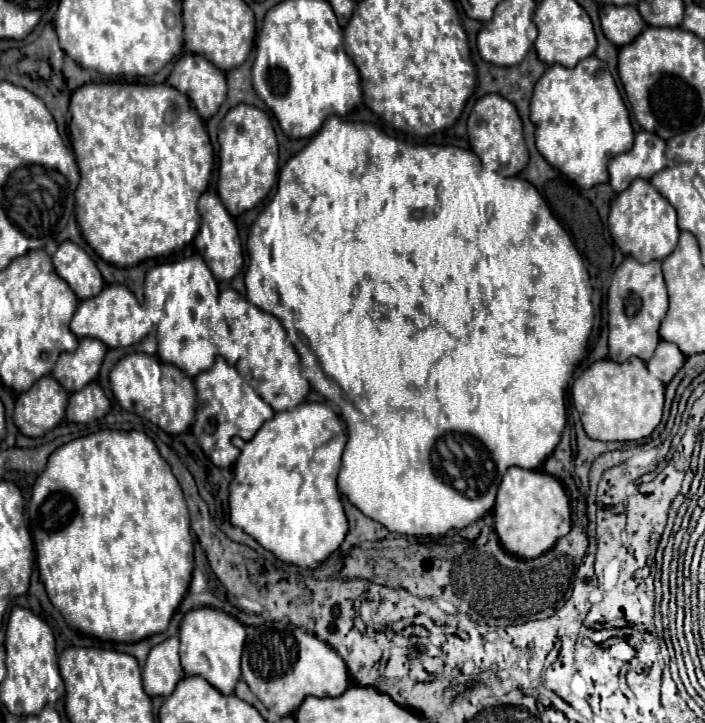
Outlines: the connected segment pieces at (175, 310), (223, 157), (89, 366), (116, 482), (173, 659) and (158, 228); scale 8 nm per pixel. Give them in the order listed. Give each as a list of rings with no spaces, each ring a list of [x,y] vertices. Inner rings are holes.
[[[200,254],[176,262],[156,264],[146,272],[143,288],[145,302],[138,304],[144,306],[146,316],[152,322],[152,330],[148,334],[154,333],[156,336],[157,356],[162,362],[178,366],[190,378],[208,370],[218,354],[236,367],[236,360],[240,360],[240,346],[230,338],[226,322],[212,320],[214,309],[224,315],[220,304],[222,289],[208,272],[204,260],[200,260]]]
[[[238,104],[234,106],[218,128],[220,140],[220,176],[218,176],[218,196],[232,216],[238,216],[254,208],[264,200],[276,182],[278,174],[278,142],[272,120],[268,112]]]
[[[82,338],[74,352],[62,352],[58,356],[52,376],[56,376],[68,392],[78,392],[84,384],[96,380],[104,354],[106,346],[100,340]]]
[[[110,428],[98,430],[90,436],[76,438],[72,442],[56,448],[48,458],[44,472],[36,478],[36,482],[32,486],[32,498],[28,504],[28,524],[30,524],[32,540],[36,546],[36,562],[38,562],[40,582],[44,584],[50,602],[60,610],[60,614],[64,616],[64,620],[72,628],[76,628],[88,636],[100,638],[100,640],[138,642],[146,636],[164,632],[170,624],[174,610],[178,608],[178,604],[182,602],[182,598],[187,593],[188,584],[192,578],[194,548],[192,548],[192,536],[190,536],[187,504],[184,502],[178,480],[174,478],[168,462],[156,450],[158,448],[154,446],[154,442],[144,432],[136,432],[136,430],[126,432],[126,430],[110,430]]]
[[[168,638],[156,644],[146,660],[146,686],[144,690],[148,696],[168,696],[172,688],[182,680],[184,670],[180,666],[180,640]]]
[[[90,82],[72,94],[68,128],[80,170],[76,220],[104,262],[128,268],[193,242],[200,228],[196,204],[212,176],[214,148],[188,96],[166,82]],[[170,108],[178,112],[172,122],[166,120]]]

